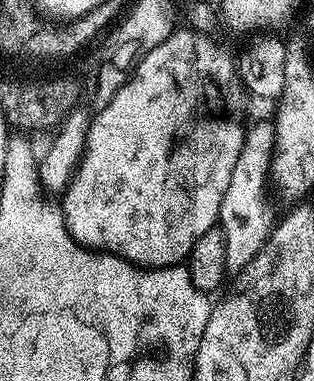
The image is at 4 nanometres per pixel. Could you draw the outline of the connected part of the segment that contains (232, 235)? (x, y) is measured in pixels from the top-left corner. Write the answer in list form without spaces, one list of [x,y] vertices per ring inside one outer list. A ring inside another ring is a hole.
[[[270,120],[259,121],[252,129],[248,128],[244,132],[241,155],[237,155],[237,164],[233,166],[233,175],[229,178],[229,187],[225,191],[225,199],[221,199],[221,211],[217,222],[218,228],[222,229],[225,235],[225,263],[228,274],[237,275],[242,269],[250,266],[271,235],[273,220],[271,221],[271,211],[263,195],[263,188],[268,188],[269,185],[271,153],[274,149],[275,126]]]

